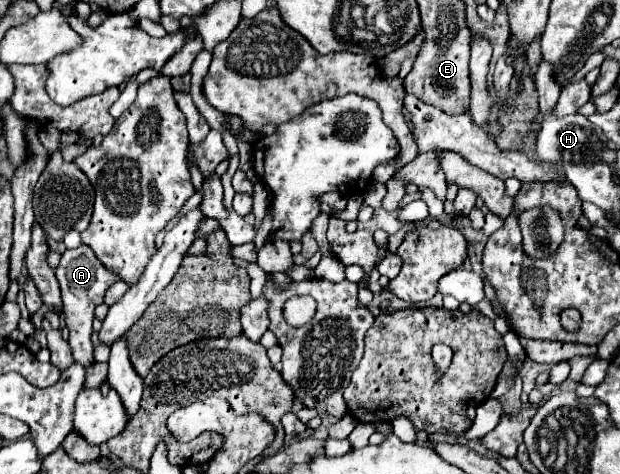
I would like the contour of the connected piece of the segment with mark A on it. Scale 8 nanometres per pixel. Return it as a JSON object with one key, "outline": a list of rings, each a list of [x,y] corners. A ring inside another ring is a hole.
{"outline":[[[80,246],[76,250],[66,250],[60,258],[60,264],[56,268],[56,278],[60,282],[62,290],[62,302],[64,302],[64,320],[70,330],[70,350],[74,356],[74,362],[82,362],[82,366],[90,368],[94,364],[94,344],[90,340],[92,336],[92,320],[94,320],[94,308],[104,302],[104,292],[118,282],[118,276],[112,274],[102,266],[102,262],[94,256],[94,252],[88,246]]]}

